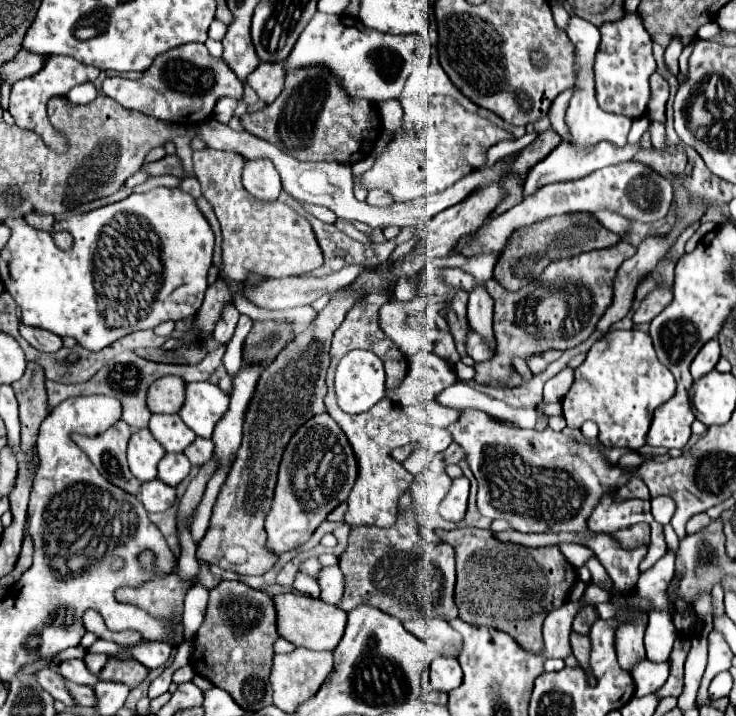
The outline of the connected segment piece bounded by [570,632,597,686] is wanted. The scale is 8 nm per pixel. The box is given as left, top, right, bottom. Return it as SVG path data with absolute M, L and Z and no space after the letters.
M575 632L570 634L570 643L572 651L580 666L586 670L588 681L591 686L595 686L597 681L589 670L589 657L591 651L591 642L587 635L581 635Z

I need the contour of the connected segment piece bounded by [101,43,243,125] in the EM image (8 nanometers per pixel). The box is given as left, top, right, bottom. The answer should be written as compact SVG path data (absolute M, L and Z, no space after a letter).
M189 43L159 55L137 81L107 77L101 85L101 93L115 99L125 109L139 111L161 121L195 125L211 117L215 103L221 97L241 99L243 83L239 83L239 79L235 79L235 73L223 63L223 59L215 59L203 43Z

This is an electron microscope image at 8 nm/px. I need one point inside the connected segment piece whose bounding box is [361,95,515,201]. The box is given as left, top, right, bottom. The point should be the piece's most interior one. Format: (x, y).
(439, 142)

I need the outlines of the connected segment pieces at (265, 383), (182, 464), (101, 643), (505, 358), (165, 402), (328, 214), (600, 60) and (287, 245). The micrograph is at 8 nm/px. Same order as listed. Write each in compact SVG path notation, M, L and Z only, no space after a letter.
M349 287L335 291L319 317L279 353L275 363L263 369L245 413L243 443L213 507L211 525L197 547L199 559L239 575L263 575L275 565L277 557L267 553L263 521L271 507L279 461L293 433L307 419L325 413L325 371L329 367L331 337L359 297L349 293Z
M165 453L165 457L159 461L159 479L171 487L177 487L191 469L191 463L185 459L183 453Z
M99 639L89 651L101 651L105 655L119 655L121 653L121 649L119 649L117 643L111 643L111 641L105 641L105 639Z
M621 241L603 251L589 251L559 259L545 267L543 275L515 293L505 291L499 283L495 283L495 279L489 279L483 287L495 301L493 329L497 335L497 353L495 359L475 365L473 381L487 385L495 379L509 379L509 375L515 371L511 367L511 359L517 355L527 357L531 353L547 349L571 349L583 343L595 331L597 321L611 305L613 279L625 259L623 251L635 251L635 247Z
M161 377L147 391L147 409L151 413L177 413L183 405L185 383L179 377Z
M301 201L298 202L302 207L305 207L313 217L317 217L317 219L321 219L321 221L325 221L325 223L331 223L331 225L333 225L333 223L337 221L337 215L335 215L331 209L325 209L325 207L319 209L317 205L307 205L307 203Z
M629 13L615 23L603 23L599 27L601 43L595 57L595 85L597 101L603 111L619 113L631 119L639 119L647 113L649 103L649 75L655 71L655 59L651 53L651 37L643 27L639 13Z
M193 151L193 171L201 183L203 197L213 205L221 225L221 275L231 281L245 281L251 273L261 277L305 275L323 265L323 251L311 223L281 201L257 201L241 185L245 159L229 151Z

